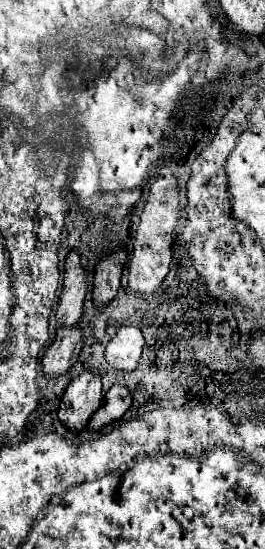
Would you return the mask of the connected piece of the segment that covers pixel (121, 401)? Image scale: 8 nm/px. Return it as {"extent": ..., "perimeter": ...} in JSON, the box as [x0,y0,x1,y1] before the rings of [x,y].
{"extent":[88,385,132,429],"perimeter":[[[112,385],[106,395],[104,401],[100,405],[100,409],[92,415],[88,429],[100,429],[112,421],[118,421],[118,417],[122,417],[126,413],[126,409],[132,405],[132,395],[128,391],[128,387],[124,385]]]}

